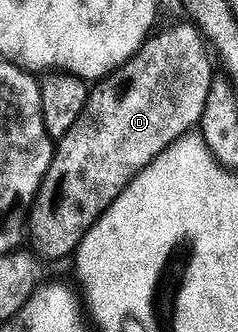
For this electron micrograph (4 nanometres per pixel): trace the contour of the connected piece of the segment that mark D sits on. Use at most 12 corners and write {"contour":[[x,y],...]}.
{"contour":[[192,23],[91,88],[29,209],[40,261],[202,125],[217,68]]}

